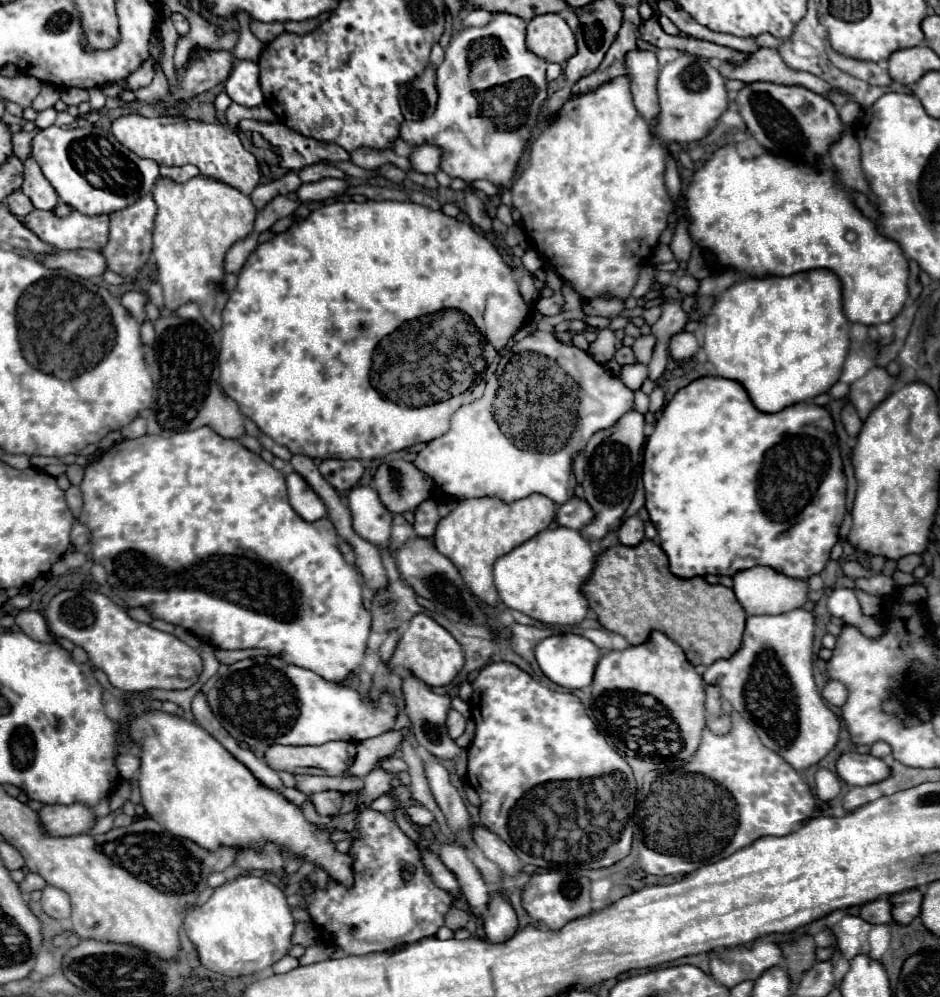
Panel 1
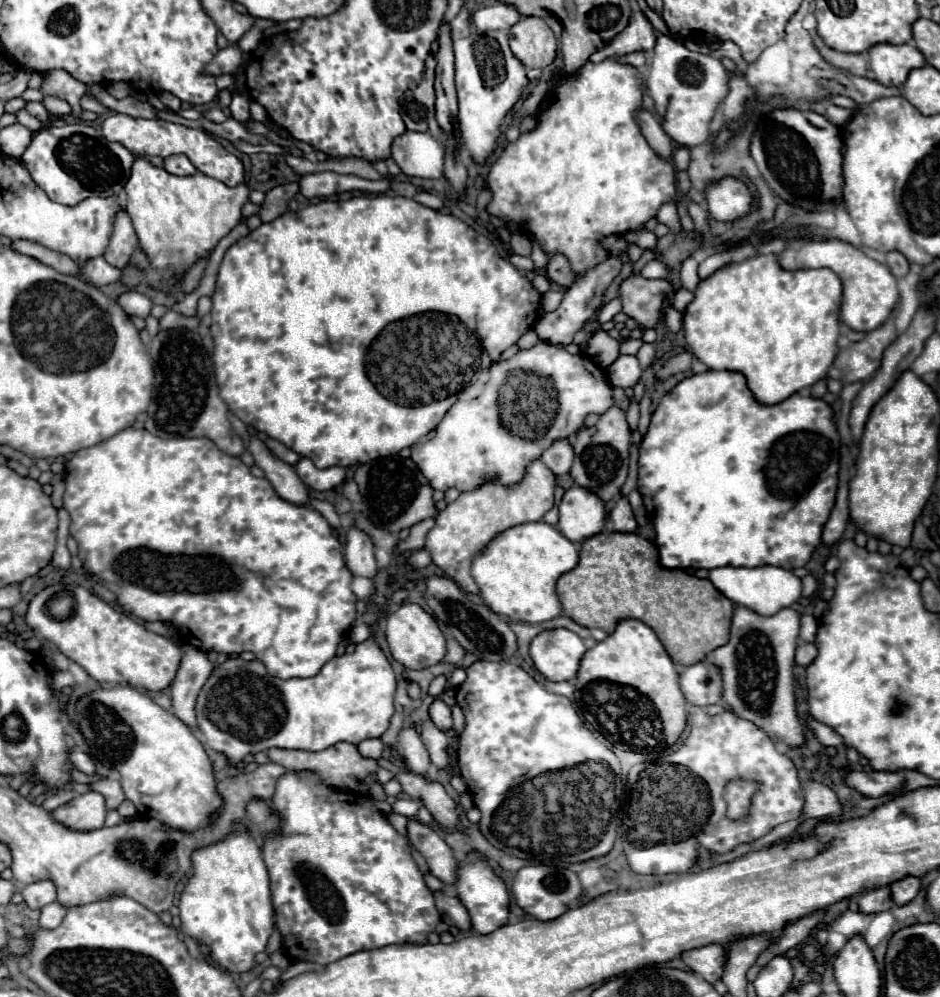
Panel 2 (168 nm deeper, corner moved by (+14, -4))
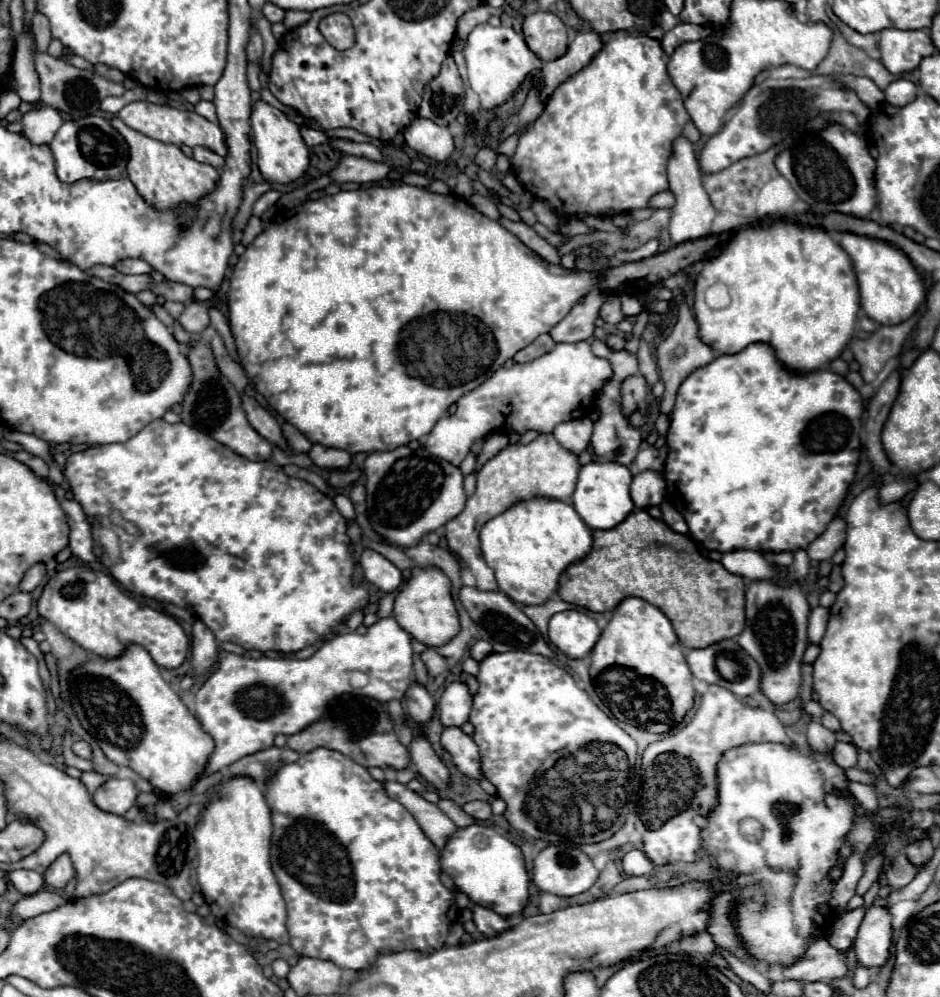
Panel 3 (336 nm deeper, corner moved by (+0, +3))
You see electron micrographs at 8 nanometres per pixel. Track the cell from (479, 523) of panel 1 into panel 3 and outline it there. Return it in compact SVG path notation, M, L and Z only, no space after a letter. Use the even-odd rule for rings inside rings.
M552 434L538 436L536 440L524 446L510 444L480 468L476 492L466 500L464 510L444 526L448 548L470 568L470 572L476 578L476 586L480 590L498 590L494 572L484 564L480 552L480 540L478 540L480 528L488 520L492 520L492 516L498 516L500 512L504 512L504 508L512 508L512 504L518 504L520 500L532 500L532 498L550 498L562 502L570 500L576 486L578 470L580 470L578 458L572 456L572 452L560 448L560 444L556 444L556 438Z

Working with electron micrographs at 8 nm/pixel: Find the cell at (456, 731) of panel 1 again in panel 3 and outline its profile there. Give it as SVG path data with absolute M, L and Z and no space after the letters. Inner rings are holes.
M452 682L446 686L438 710L440 710L440 722L444 726L462 726L468 722L468 714L472 708L472 696L468 692L468 686L462 682Z

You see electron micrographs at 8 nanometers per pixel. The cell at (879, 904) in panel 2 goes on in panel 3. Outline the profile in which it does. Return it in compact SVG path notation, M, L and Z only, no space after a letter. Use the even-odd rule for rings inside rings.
M898 854L892 860L892 864L888 866L888 870L884 872L884 876L886 876L886 882L892 890L902 890L916 876L916 868L912 868L912 864L908 862L908 858L904 854Z

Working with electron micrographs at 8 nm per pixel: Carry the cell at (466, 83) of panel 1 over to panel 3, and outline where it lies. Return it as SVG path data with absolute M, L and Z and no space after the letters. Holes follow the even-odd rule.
M488 24L476 26L466 38L464 58L468 66L468 84L480 96L480 106L486 112L508 102L514 96L514 92L522 86L526 76L542 68L540 58L526 46L524 36L516 34L514 28L506 28L506 26L498 26L498 28Z

